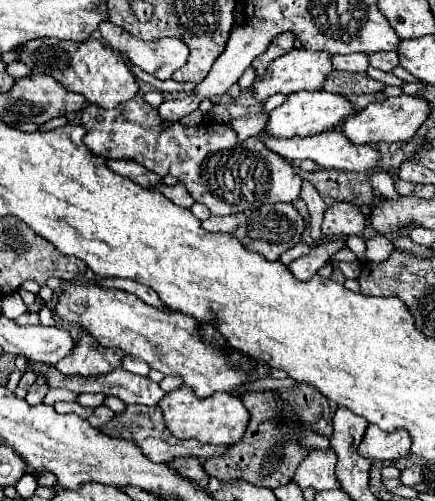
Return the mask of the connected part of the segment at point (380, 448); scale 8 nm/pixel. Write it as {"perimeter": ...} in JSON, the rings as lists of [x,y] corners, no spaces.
{"perimeter":[[[368,426],[358,446],[358,454],[370,460],[396,460],[410,452],[410,436],[406,432],[384,432],[378,426]]]}

